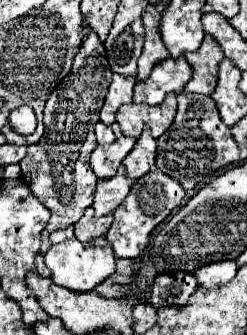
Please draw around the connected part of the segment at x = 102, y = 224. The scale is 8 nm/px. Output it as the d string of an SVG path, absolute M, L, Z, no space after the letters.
M89 207L83 215L83 219L79 219L79 223L75 225L75 237L81 241L81 243L89 243L93 241L95 237L103 237L109 227L113 223L113 215L105 215L105 217L95 217L93 215L93 209Z

